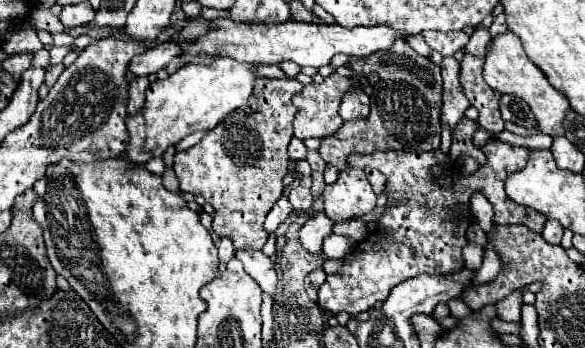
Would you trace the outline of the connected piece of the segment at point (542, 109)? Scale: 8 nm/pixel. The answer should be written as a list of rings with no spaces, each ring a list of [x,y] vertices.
[[[505,31],[503,35],[493,37],[489,45],[491,47],[487,51],[485,65],[483,65],[485,83],[489,83],[491,89],[495,89],[499,93],[507,93],[507,95],[523,99],[531,107],[531,111],[535,113],[537,121],[541,123],[539,125],[541,133],[547,133],[551,137],[563,135],[561,123],[563,123],[563,117],[567,115],[567,109],[569,109],[567,97],[561,91],[555,91],[553,85],[547,81],[547,77],[541,73],[541,69],[527,57],[519,37],[515,37],[511,31]]]

